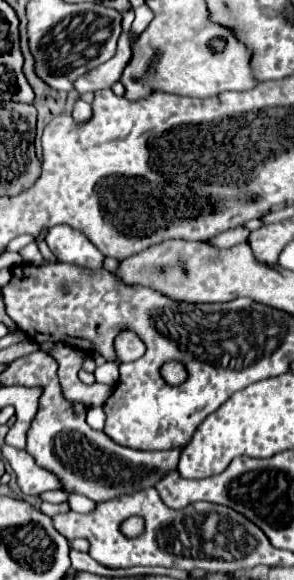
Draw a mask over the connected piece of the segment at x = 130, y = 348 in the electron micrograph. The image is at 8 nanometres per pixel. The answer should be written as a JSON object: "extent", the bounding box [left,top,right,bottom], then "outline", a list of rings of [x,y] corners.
{"extent":[113,330,145,362],"outline":[[[125,330],[121,332],[115,342],[113,342],[113,350],[117,352],[117,358],[121,362],[133,362],[137,358],[143,356],[145,352],[145,342],[131,330]]]}

